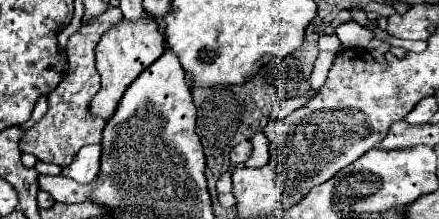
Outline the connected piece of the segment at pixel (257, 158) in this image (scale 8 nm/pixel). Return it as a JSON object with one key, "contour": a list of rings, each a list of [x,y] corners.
{"contour":[[[259,132],[259,134],[255,134],[251,138],[251,144],[253,144],[253,154],[245,162],[245,166],[247,168],[261,168],[261,166],[265,166],[267,160],[269,160],[269,140],[267,140],[267,136],[263,132]]]}

